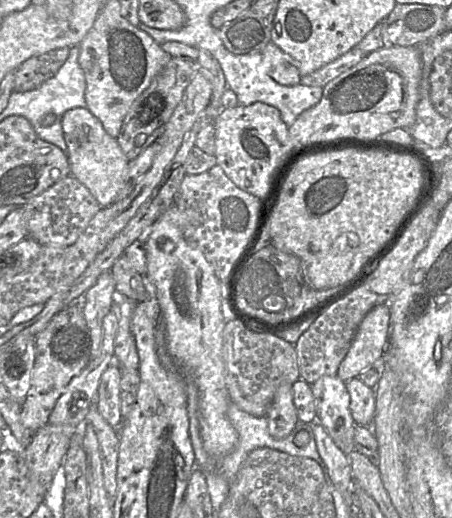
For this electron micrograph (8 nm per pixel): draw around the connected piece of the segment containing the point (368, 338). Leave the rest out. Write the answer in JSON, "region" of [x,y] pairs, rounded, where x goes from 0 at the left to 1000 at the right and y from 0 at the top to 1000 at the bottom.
{"region":[[[858,587],[830,589],[801,616],[772,676],[754,697],[746,726],[761,737],[823,708],[852,680],[861,643]]]}

